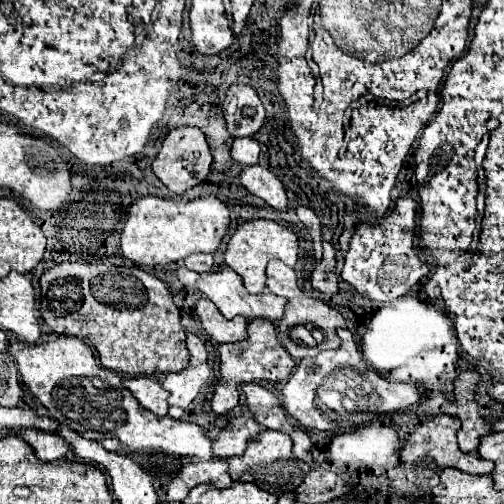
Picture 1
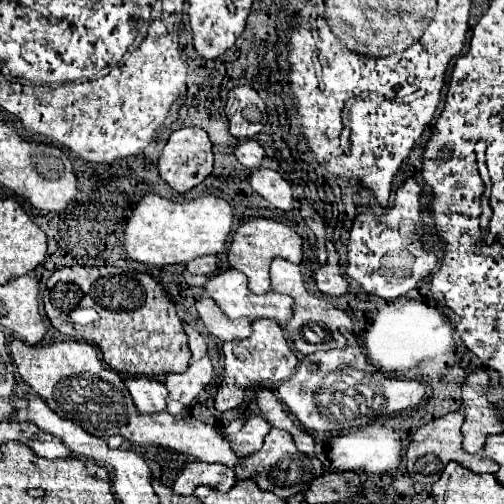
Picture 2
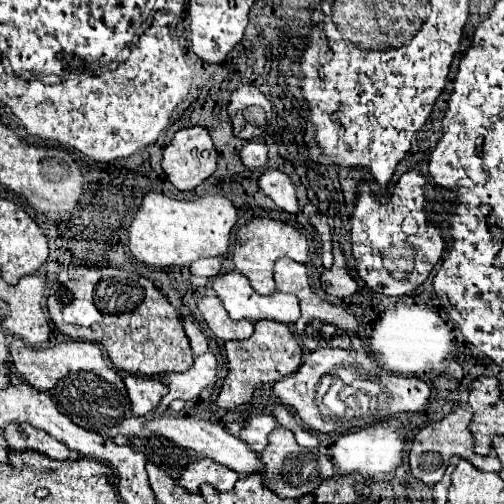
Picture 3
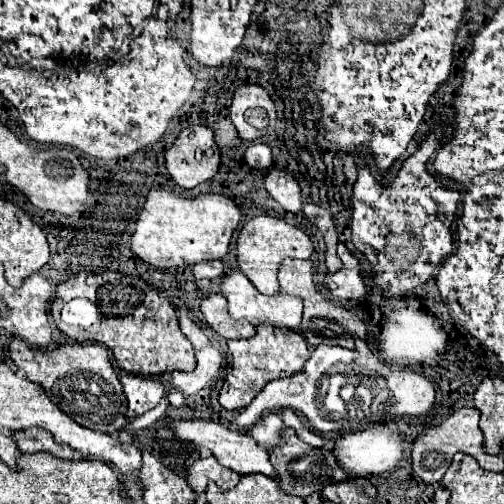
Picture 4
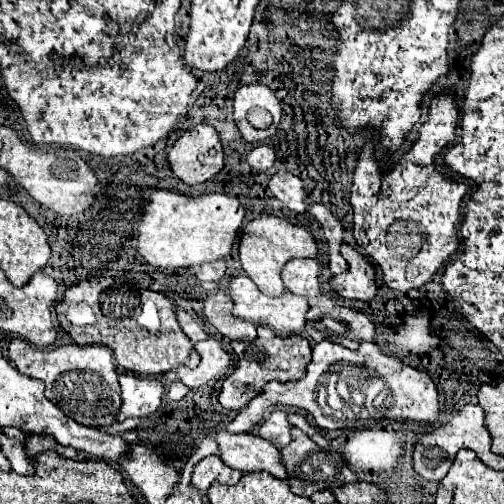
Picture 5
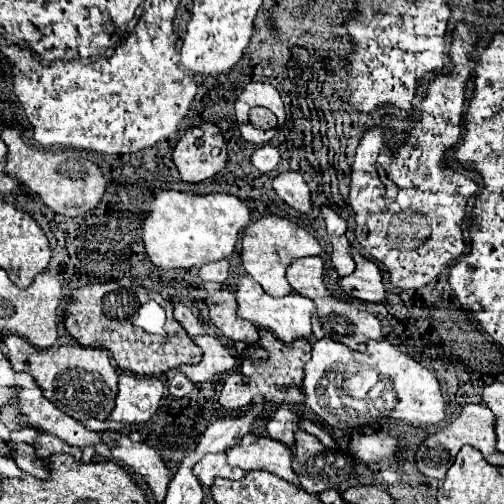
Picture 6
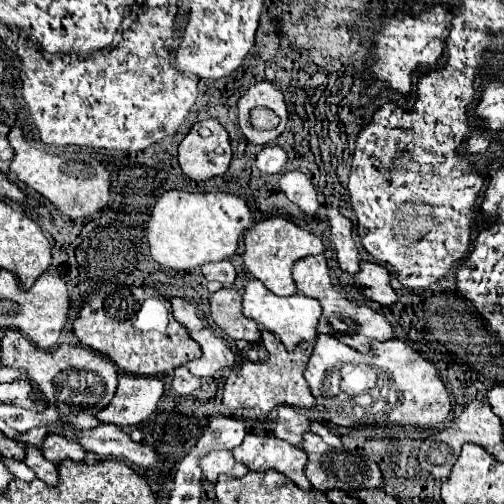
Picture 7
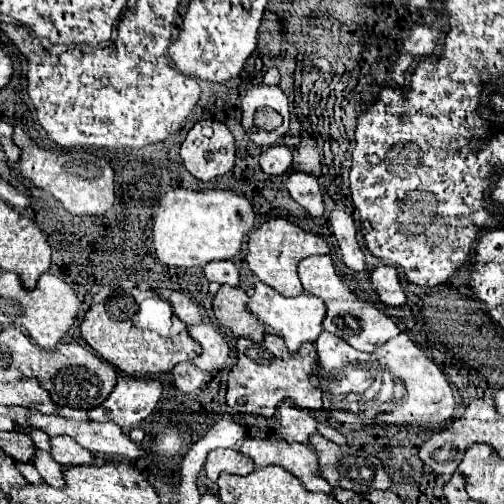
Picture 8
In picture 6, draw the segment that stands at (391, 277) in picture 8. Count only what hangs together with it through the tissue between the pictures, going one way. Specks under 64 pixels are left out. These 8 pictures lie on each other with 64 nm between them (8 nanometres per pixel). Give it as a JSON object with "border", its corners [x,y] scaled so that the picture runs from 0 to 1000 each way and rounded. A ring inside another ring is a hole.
{"border":[[[698,496],[706,536],[702,544],[675,556],[675,571],[702,591],[726,595],[726,599],[762,599],[766,595],[766,571],[758,563],[758,536],[706,496]]]}

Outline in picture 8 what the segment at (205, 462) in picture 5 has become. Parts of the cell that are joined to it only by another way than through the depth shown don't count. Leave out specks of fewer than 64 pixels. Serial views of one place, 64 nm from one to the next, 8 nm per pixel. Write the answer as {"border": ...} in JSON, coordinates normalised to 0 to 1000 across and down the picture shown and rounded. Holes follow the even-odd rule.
{"border":[[[429,889],[413,901],[409,921],[405,921],[409,944],[429,956],[437,937],[456,937],[456,940],[472,940],[472,944],[488,944],[504,933],[504,917],[476,901],[468,889]]]}

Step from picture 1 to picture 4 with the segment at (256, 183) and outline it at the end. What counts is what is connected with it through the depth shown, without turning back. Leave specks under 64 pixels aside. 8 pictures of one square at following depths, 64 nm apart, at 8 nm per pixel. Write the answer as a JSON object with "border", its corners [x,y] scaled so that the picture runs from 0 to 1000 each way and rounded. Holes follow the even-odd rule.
{"border":[[[540,333],[524,357],[532,385],[571,421],[599,421],[599,381],[595,365],[583,349],[563,337]]]}

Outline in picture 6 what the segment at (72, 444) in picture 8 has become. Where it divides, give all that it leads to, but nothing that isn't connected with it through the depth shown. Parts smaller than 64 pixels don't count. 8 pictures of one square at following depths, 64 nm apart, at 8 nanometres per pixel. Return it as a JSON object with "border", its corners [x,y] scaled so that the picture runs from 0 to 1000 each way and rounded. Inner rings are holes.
{"border":[[[79,861],[67,889],[83,913],[95,913],[103,901],[139,901],[147,913],[163,909],[163,893],[155,885],[139,885],[103,861]]]}

